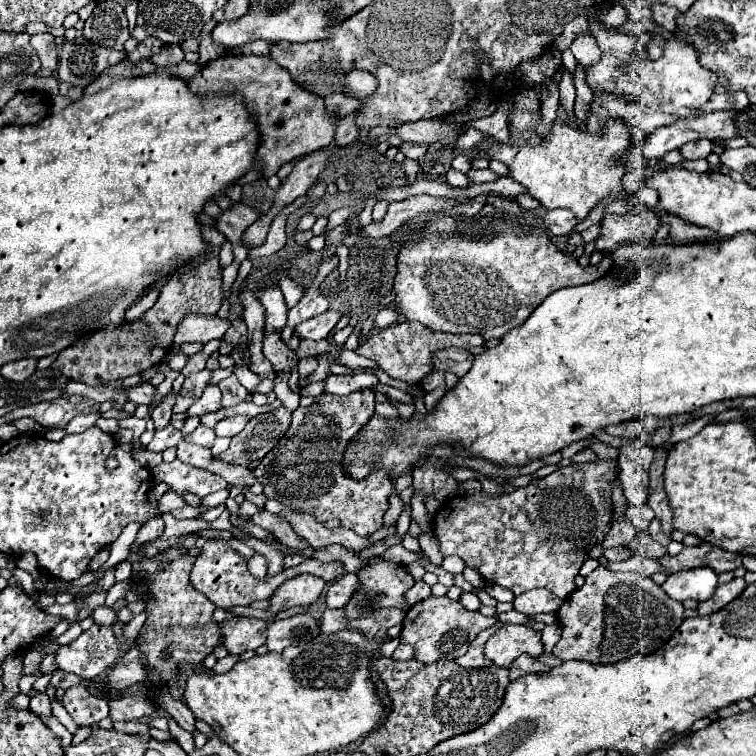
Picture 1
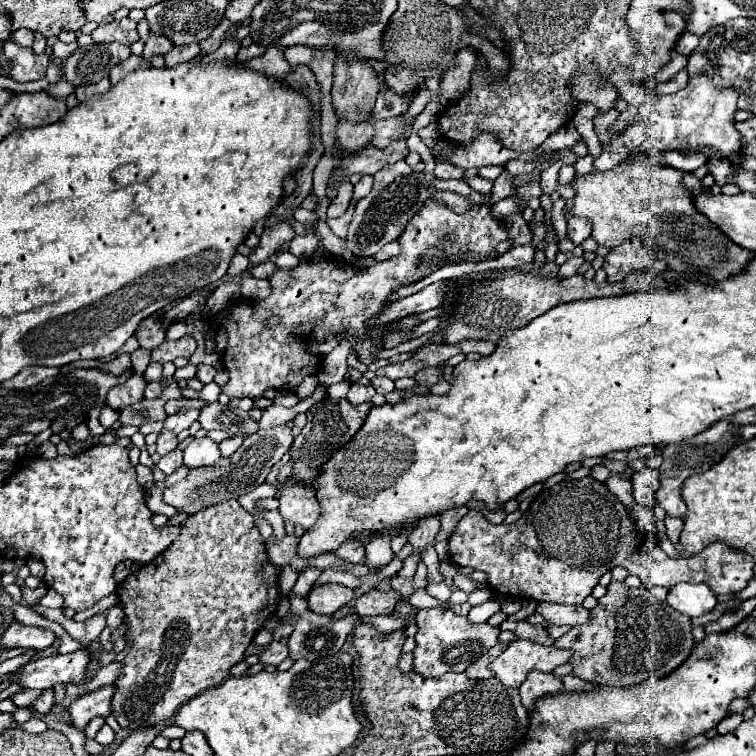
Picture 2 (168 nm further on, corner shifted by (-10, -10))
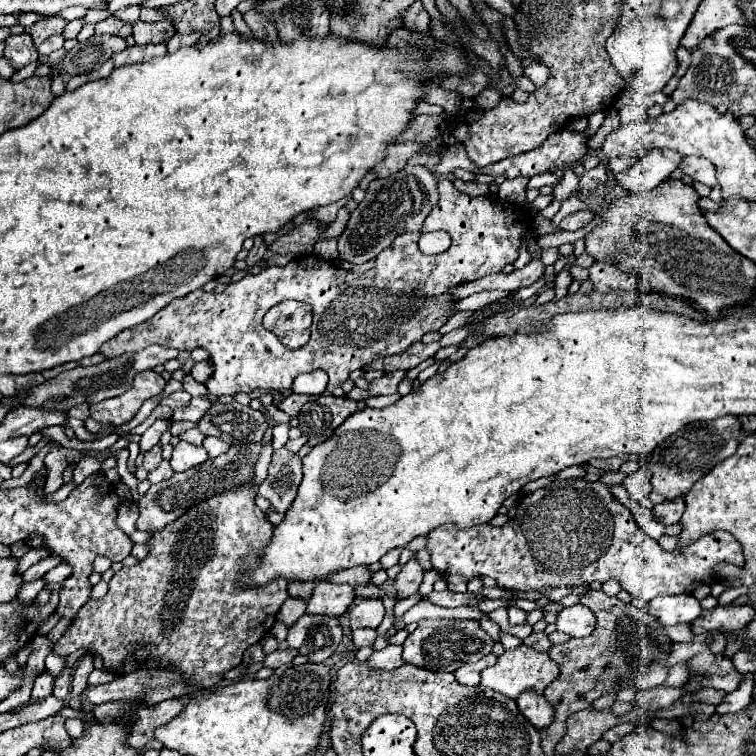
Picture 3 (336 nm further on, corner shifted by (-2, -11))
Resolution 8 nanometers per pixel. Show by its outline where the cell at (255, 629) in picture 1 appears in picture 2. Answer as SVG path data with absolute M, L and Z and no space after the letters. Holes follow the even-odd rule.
M272 640L260 654L258 654L260 662L262 664L270 664L270 666L278 666L284 658L288 658L288 646L278 642L278 640Z

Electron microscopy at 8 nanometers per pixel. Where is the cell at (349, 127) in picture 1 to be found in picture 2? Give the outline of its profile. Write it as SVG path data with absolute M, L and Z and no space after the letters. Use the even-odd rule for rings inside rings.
M370 118L370 124L374 128L374 138L372 138L370 146L374 146L374 148L386 148L392 140L400 138L400 132L398 132L400 118L388 118L388 120Z

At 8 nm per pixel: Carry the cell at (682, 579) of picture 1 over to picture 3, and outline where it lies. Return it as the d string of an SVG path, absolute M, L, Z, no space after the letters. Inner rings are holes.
M660 595L654 597L648 605L646 611L656 617L662 625L678 625L678 623L692 623L702 607L694 595Z

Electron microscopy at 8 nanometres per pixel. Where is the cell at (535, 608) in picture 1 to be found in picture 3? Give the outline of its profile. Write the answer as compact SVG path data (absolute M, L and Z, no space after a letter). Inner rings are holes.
M572 605L572 607L566 607L558 613L556 627L558 627L558 631L568 633L572 637L586 637L594 631L596 617L584 605Z

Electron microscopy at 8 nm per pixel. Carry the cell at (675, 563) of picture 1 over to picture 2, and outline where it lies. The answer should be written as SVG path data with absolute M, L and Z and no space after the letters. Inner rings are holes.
M590 476L572 482L566 480L544 490L534 498L522 518L510 526L490 524L478 510L468 510L448 538L448 552L454 564L486 572L488 586L498 596L552 600L560 604L582 604L598 584L598 578L615 566L638 576L646 586L672 588L678 582L706 582L716 594L744 590L754 566L748 554L732 550L724 542L714 542L700 554L684 560L668 558L648 535L634 530L628 510L620 500ZM642 543L652 543L651 551L643 551Z

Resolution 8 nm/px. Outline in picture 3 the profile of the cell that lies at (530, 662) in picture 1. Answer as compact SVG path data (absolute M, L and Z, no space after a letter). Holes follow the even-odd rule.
M524 691L518 697L518 709L520 713L536 727L536 729L546 729L554 721L554 707L544 699L544 695L538 695L534 691Z

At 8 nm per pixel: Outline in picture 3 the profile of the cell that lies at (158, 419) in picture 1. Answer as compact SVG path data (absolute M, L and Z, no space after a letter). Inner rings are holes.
M156 445L156 447L152 447L152 451L148 451L148 453L144 455L144 463L142 463L142 467L144 467L146 471L152 471L154 467L158 467L160 461L162 461L162 447Z

